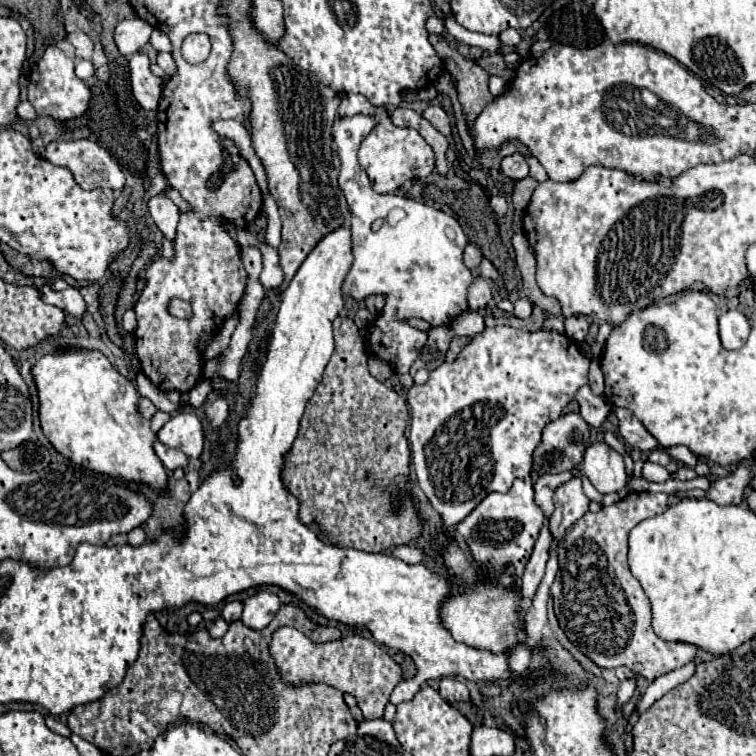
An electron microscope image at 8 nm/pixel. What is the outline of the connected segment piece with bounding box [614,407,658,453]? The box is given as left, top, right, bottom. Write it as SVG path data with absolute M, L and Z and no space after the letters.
M614 407L616 417L618 417L618 427L620 427L620 435L624 437L624 441L640 451L652 451L658 447L658 441L646 431L646 427L628 411L622 407Z

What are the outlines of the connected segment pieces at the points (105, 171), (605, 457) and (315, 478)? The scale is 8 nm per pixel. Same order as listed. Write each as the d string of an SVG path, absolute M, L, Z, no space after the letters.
M90 139L52 141L46 145L46 159L72 171L82 189L122 189L124 173L106 149Z
M594 443L586 449L582 473L602 493L616 493L626 485L626 469L622 457L606 443Z
M336 317L333 322L336 341L334 355L330 357L324 377L316 387L314 397L308 401L304 417L300 421L298 437L284 459L282 481L284 487L300 501L300 519L310 515L320 529L338 547L354 547L360 551L382 553L392 547L412 541L420 533L420 521L412 501L406 501L402 511L392 513L390 489L408 487L408 463L410 451L404 439L404 429L408 423L406 401L390 387L374 379L368 371L366 345L360 341L358 327L348 317Z

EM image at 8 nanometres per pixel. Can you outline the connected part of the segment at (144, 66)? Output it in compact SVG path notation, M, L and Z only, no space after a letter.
M138 51L132 55L130 79L132 79L132 93L134 93L136 101L144 109L156 109L162 99L164 81L150 73L150 59L144 51Z

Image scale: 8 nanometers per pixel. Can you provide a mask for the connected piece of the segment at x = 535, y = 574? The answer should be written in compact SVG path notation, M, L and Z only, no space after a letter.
M548 519L544 523L544 527L540 529L540 537L534 545L534 551L532 551L532 557L530 561L526 563L526 569L524 569L524 575L522 575L522 595L532 599L542 577L544 577L544 571L546 571L546 563L548 563L548 557L550 557L550 547L552 547L552 533L550 533L550 527L548 527Z

